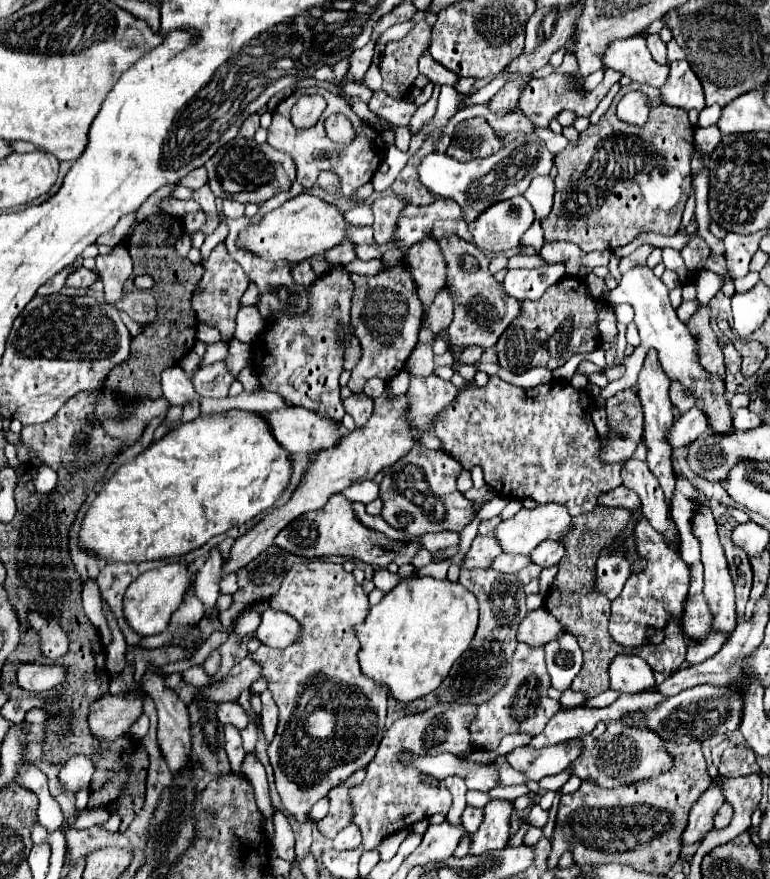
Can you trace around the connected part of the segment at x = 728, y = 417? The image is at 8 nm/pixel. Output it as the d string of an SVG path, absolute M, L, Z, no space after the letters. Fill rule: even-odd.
M634 267L628 273L622 275L622 281L618 283L618 287L614 291L610 291L608 295L608 303L630 303L636 311L634 323L636 321L646 321L646 323L636 323L640 329L640 345L635 348L630 356L626 356L623 360L626 371L618 382L609 382L607 386L601 389L600 398L608 399L614 396L618 391L631 388L636 385L638 374L641 370L645 353L651 348L658 351L658 361L666 371L678 371L678 373L666 373L670 381L680 383L686 395L696 397L696 405L704 411L706 419L708 419L708 427L712 435L728 435L734 427L732 427L732 411L728 405L728 397L726 397L726 389L724 389L724 379L720 375L710 375L698 361L698 343L696 339L690 335L688 327L676 317L674 307L670 305L668 299L668 287L648 269L648 267Z

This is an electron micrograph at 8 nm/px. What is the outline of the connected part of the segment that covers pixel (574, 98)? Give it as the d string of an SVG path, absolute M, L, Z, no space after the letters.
M604 69L604 79L602 83L590 91L588 95L570 95L570 91L566 91L566 83L570 83L570 77L562 75L562 73L552 73L548 77L542 77L542 79L532 79L526 83L524 91L520 93L520 99L518 99L518 109L530 119L530 123L534 127L550 127L550 121L558 117L560 111L572 111L576 113L578 117L588 117L596 107L598 103L604 99L604 95L608 93L608 89L620 81L622 75L618 75L618 71L610 71L610 69Z

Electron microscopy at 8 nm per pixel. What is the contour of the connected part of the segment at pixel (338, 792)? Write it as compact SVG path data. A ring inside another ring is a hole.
M344 783L332 787L328 791L330 811L328 815L318 821L318 829L322 835L334 839L340 829L344 829L350 823L350 801L348 801L348 787Z

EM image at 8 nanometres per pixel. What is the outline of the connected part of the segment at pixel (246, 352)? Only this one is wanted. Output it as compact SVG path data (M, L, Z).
M236 339L230 341L230 349L228 349L228 355L224 359L226 363L226 369L232 377L238 377L238 373L248 367L252 361L252 345L248 343L240 343Z

